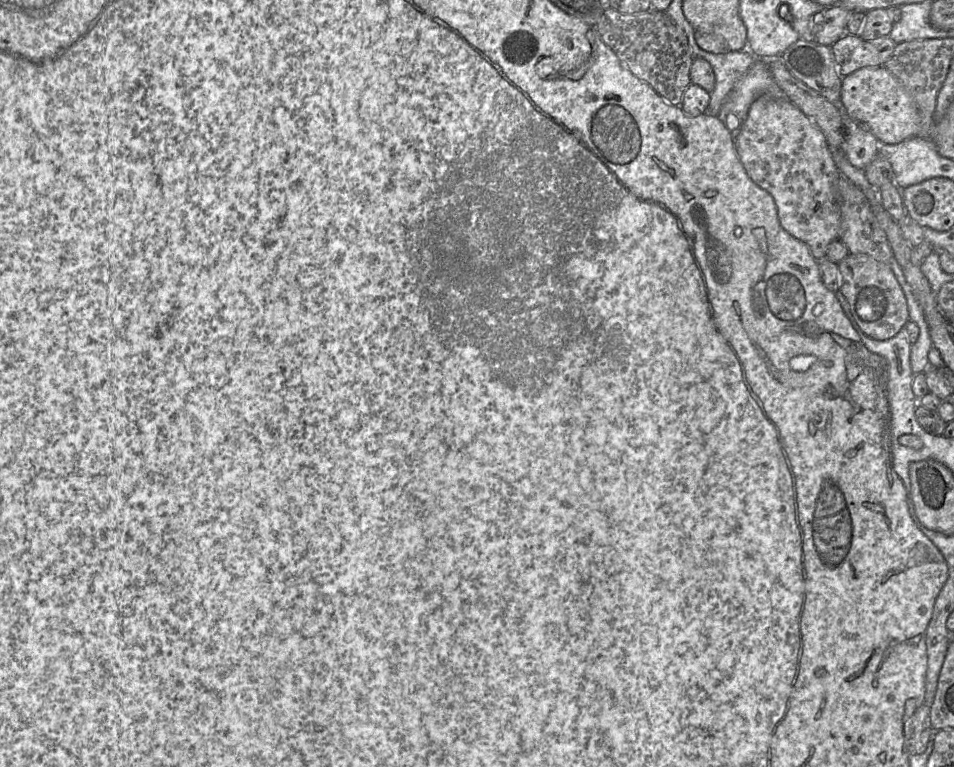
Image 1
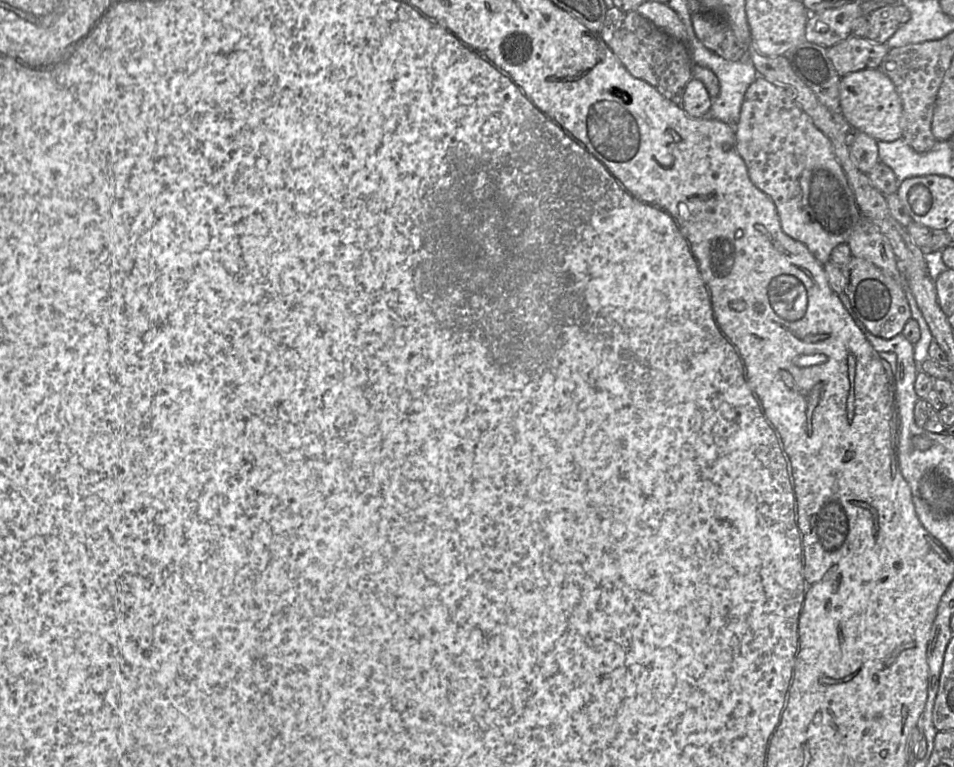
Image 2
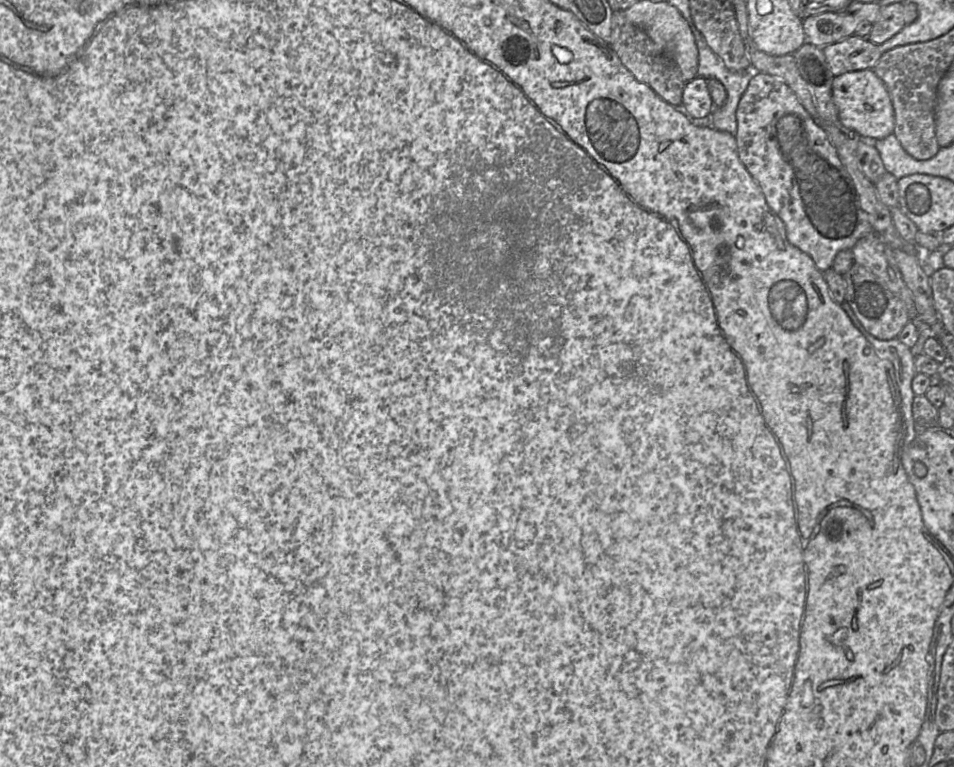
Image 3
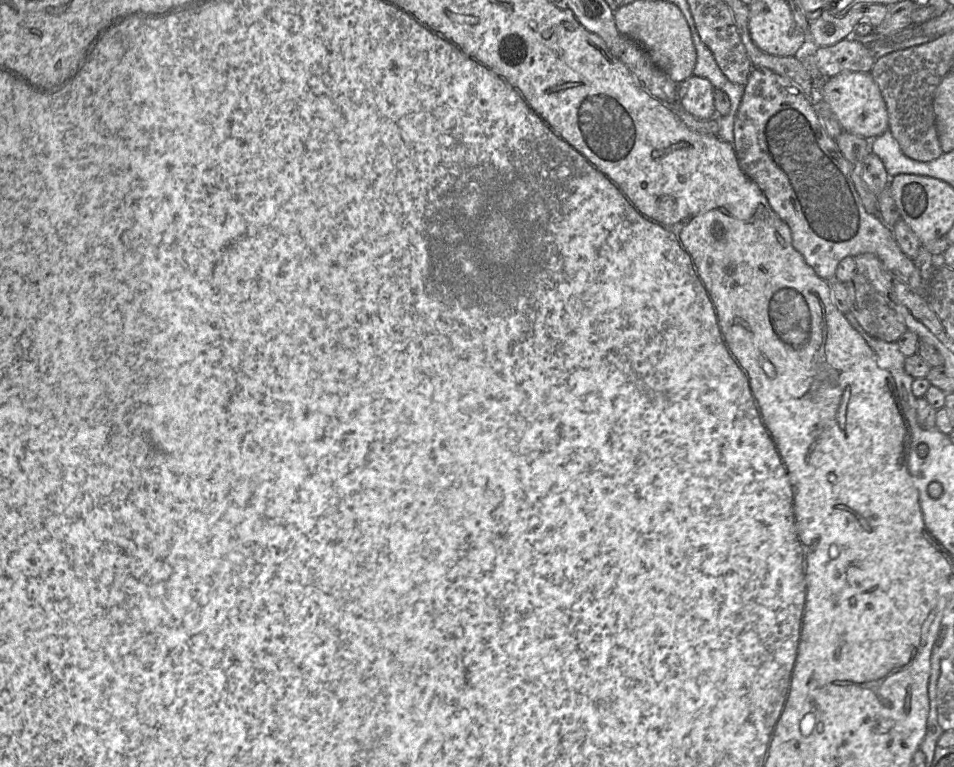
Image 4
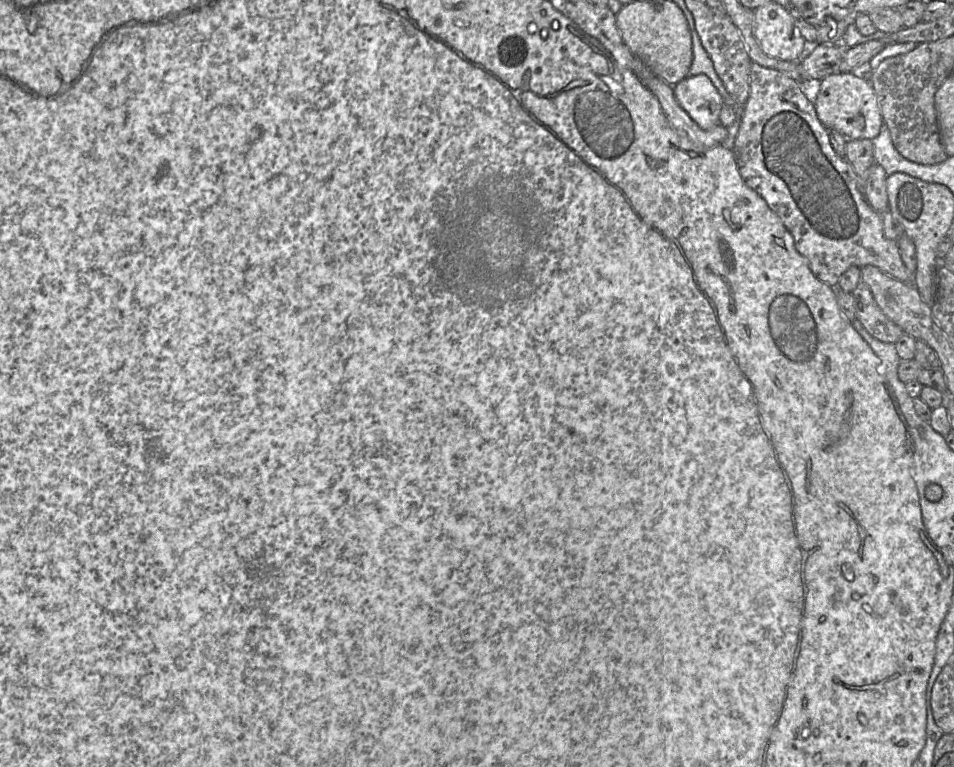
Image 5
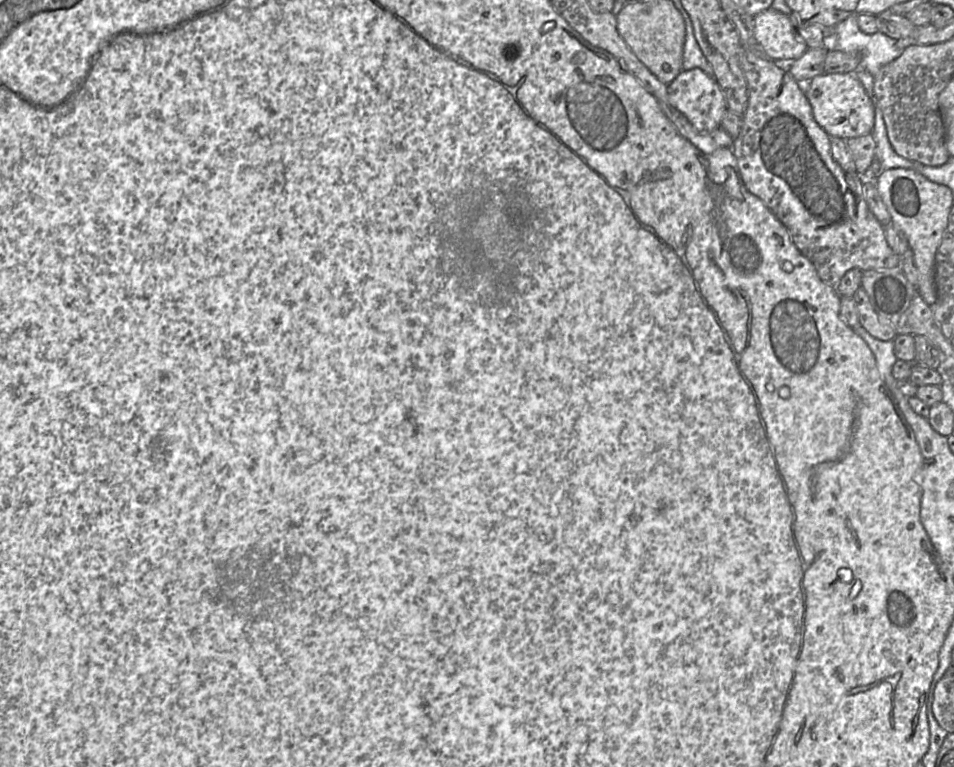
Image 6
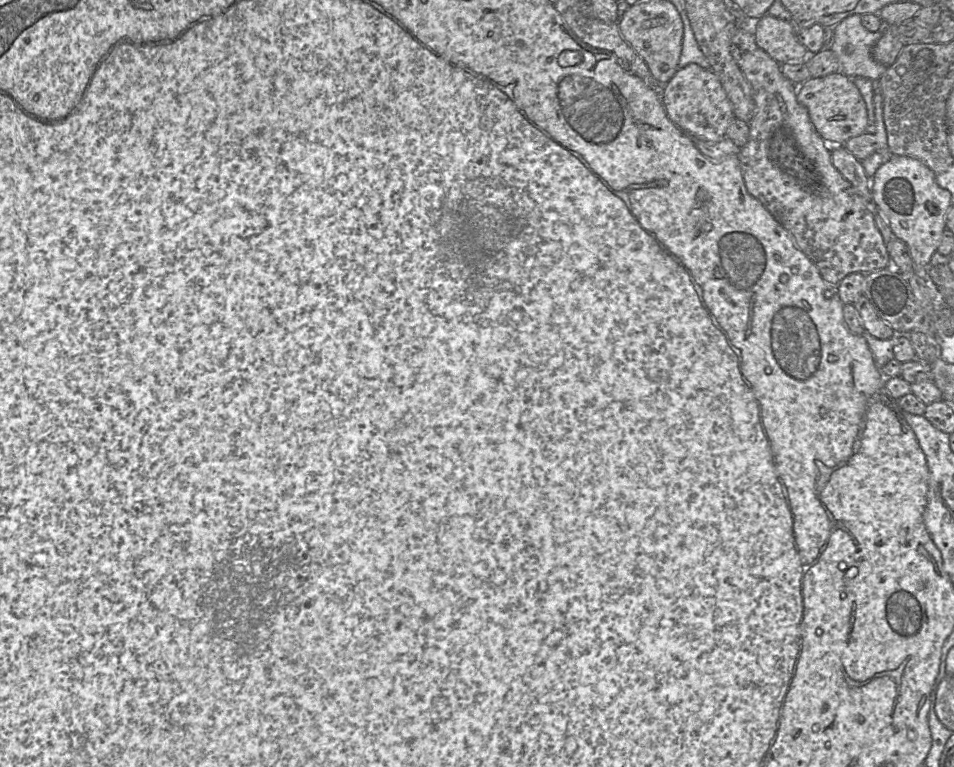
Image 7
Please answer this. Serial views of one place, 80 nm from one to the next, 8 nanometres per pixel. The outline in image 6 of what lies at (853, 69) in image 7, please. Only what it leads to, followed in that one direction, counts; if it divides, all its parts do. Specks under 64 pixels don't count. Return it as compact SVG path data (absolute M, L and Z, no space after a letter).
M850 16L838 23L833 29L830 42L839 51L859 54L859 69L873 76L898 58L906 47L903 41L892 39L879 31L871 35L863 33L858 27L857 16Z

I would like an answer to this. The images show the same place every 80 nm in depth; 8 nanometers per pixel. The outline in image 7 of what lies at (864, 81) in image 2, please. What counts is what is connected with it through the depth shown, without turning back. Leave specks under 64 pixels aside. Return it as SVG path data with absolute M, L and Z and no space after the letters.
M840 72L809 78L798 85L797 101L807 110L815 130L830 146L843 146L849 139L867 132L865 101L853 79Z

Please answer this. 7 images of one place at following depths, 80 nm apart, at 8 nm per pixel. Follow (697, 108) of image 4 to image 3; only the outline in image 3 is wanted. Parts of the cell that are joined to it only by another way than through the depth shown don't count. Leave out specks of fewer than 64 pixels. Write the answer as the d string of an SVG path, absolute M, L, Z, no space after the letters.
M696 77L685 84L681 108L690 118L704 118L714 110L706 79Z

